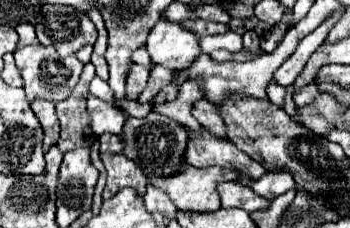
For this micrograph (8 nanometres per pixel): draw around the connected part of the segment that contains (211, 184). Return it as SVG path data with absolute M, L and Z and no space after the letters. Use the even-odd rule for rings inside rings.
M185 165L179 175L169 179L157 179L153 185L163 189L179 211L217 211L221 209L217 197L217 185L237 179L237 173L221 167L193 169Z

